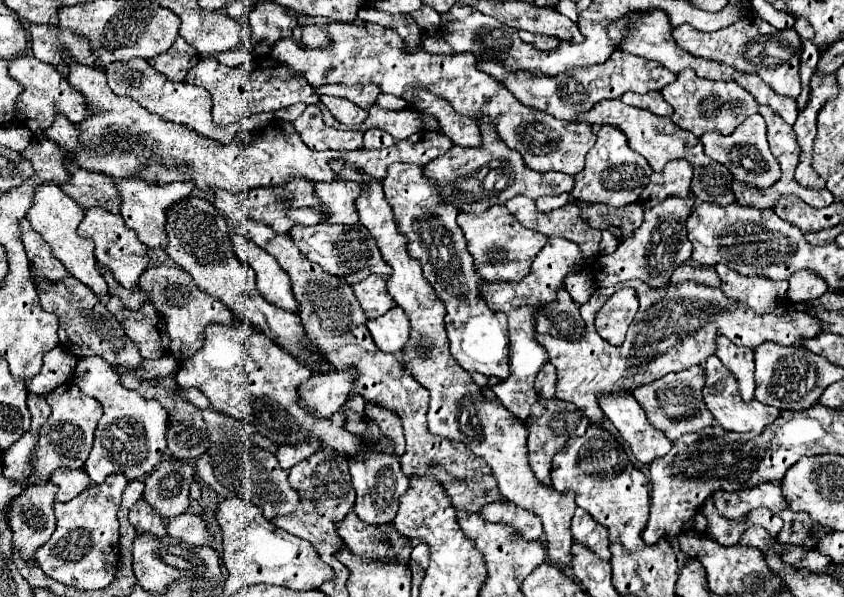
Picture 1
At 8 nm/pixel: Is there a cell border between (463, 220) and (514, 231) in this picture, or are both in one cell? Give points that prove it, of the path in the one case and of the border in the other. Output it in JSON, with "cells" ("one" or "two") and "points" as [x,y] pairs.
{"cells":"one","points":[[489,234]]}

